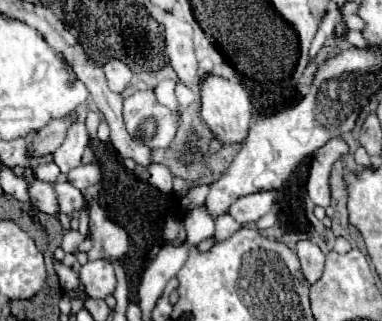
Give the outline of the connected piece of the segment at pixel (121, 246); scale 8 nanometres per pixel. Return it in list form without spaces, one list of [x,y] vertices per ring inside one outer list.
[[[98,202],[88,204],[88,210],[90,210],[90,232],[94,240],[88,258],[122,260],[124,254],[128,252],[128,234],[124,232],[124,228],[114,220],[110,220],[106,210]]]

